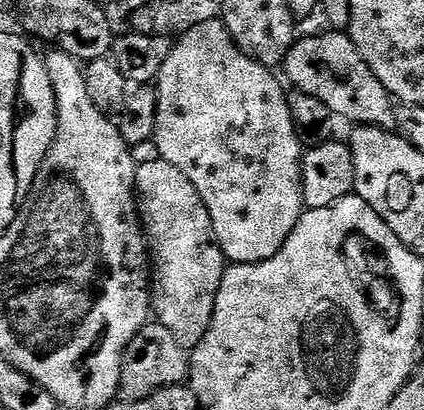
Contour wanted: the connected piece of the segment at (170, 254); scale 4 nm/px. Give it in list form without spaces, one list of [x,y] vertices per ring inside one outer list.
[[[155,157],[152,160],[137,165],[134,185],[139,216],[151,254],[151,309],[159,324],[167,327],[167,331],[175,335],[175,339],[185,350],[192,351],[209,330],[227,262],[213,234],[211,215],[187,175],[161,158]]]

